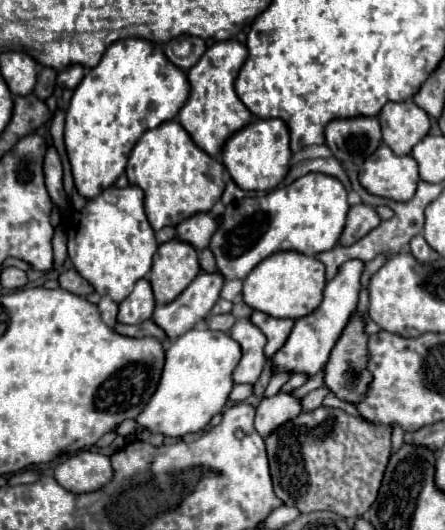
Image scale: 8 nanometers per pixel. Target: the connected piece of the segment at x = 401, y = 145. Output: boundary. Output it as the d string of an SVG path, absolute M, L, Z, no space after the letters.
M413 100L387 102L377 114L383 142L397 154L405 156L429 132L429 116Z

